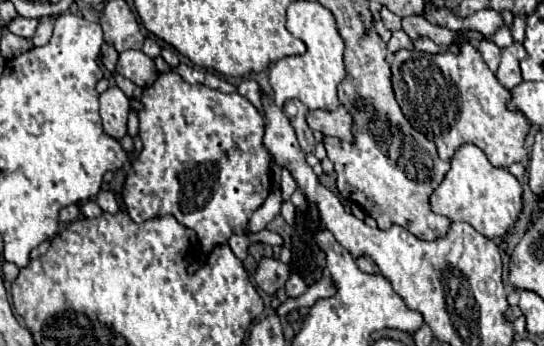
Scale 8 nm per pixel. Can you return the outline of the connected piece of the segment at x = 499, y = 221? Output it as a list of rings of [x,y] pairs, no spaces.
[[[463,144],[451,158],[451,168],[431,194],[431,210],[453,222],[467,222],[487,238],[503,236],[521,212],[521,184],[505,168],[495,168],[473,144]]]

